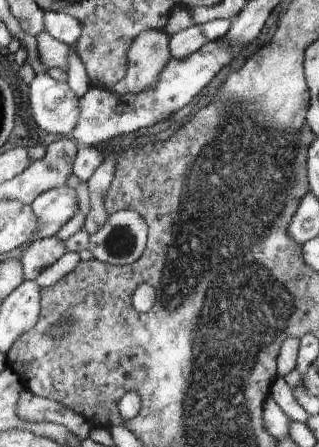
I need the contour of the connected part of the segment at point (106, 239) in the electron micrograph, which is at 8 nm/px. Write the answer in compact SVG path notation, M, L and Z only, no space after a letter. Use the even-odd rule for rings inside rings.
M125 210L117 211L109 216L103 228L89 236L87 250L94 258L102 263L122 267L137 262L140 256L143 256L147 244L147 225L144 218L135 211Z

